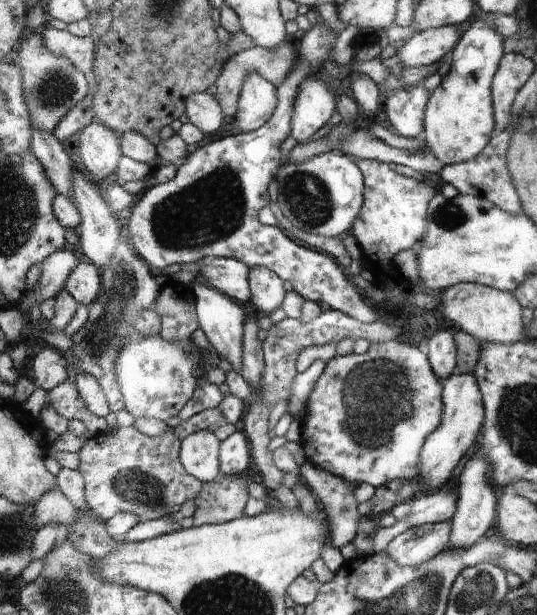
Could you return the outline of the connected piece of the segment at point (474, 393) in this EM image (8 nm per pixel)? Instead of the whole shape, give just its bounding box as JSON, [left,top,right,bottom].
[418,372,486,494]

